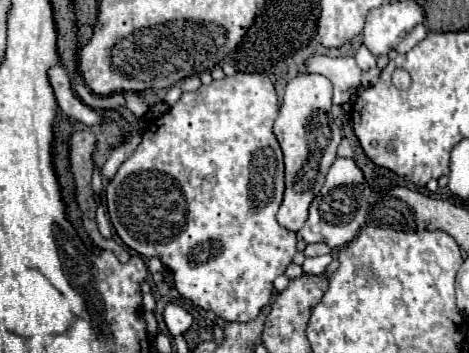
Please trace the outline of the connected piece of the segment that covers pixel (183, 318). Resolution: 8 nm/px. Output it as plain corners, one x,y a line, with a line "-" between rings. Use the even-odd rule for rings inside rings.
168,304
164,308
164,322
166,322
170,334
178,336
178,334
184,334
192,326
192,316
182,306

